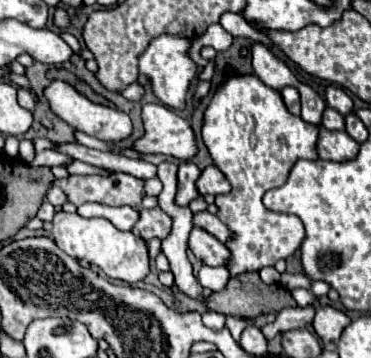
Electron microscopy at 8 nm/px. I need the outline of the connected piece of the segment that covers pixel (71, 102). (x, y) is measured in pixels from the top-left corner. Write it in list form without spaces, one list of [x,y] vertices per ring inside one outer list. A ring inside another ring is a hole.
[[[54,80],[44,90],[44,94],[50,100],[50,106],[52,106],[54,114],[58,114],[64,122],[68,122],[78,132],[84,132],[88,136],[96,136],[98,140],[112,142],[112,144],[120,142],[120,140],[126,140],[132,134],[132,120],[130,120],[130,116],[126,112],[122,112],[122,110],[117,108],[96,104],[96,102],[90,102],[84,94],[80,94],[78,90],[74,90],[68,82]]]

